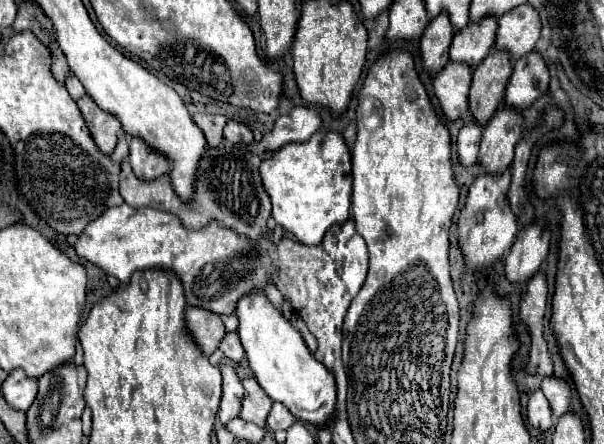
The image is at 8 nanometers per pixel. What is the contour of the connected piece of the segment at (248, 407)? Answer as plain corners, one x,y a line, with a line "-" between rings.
246,377
244,381
244,401
242,401
242,411
240,417
244,421
256,423
258,427
266,427
266,417
272,407
272,399
264,393
264,389
258,385
254,377

